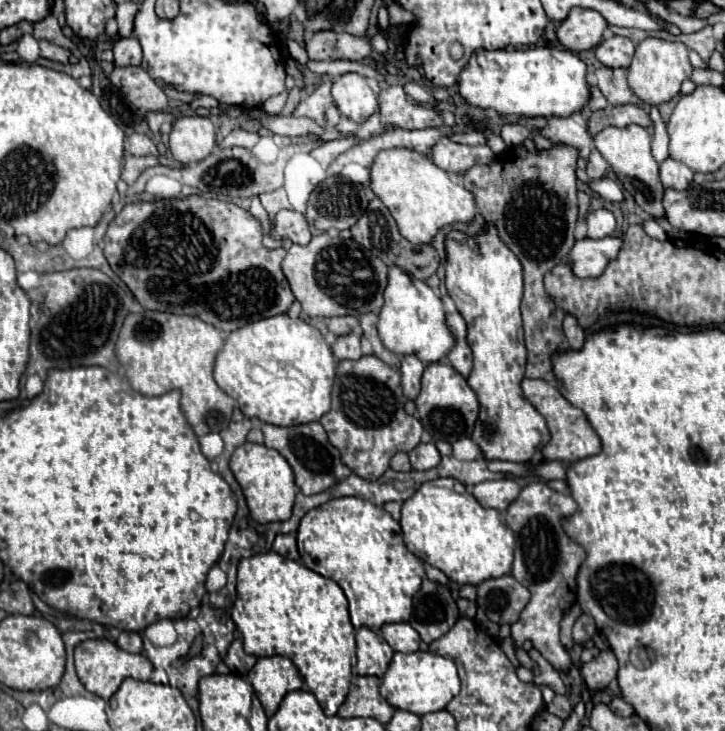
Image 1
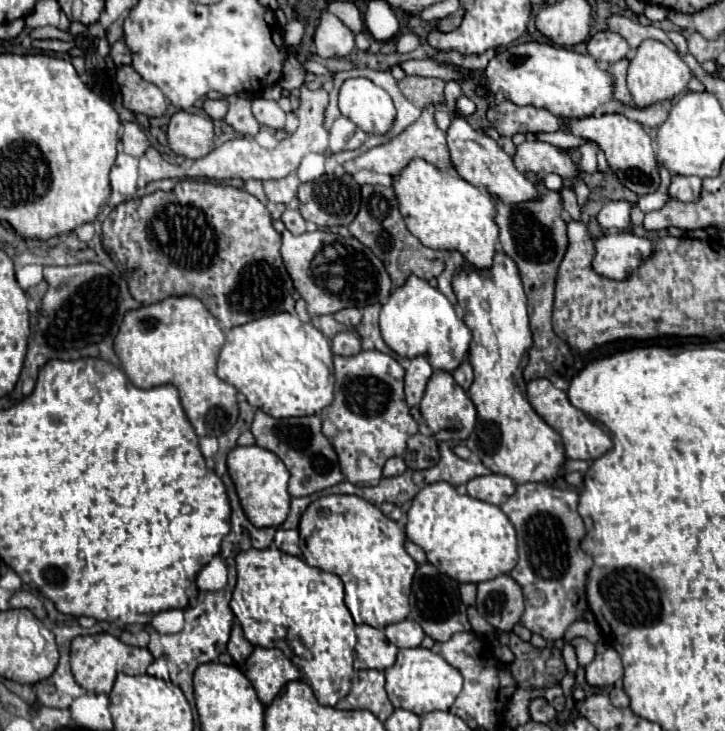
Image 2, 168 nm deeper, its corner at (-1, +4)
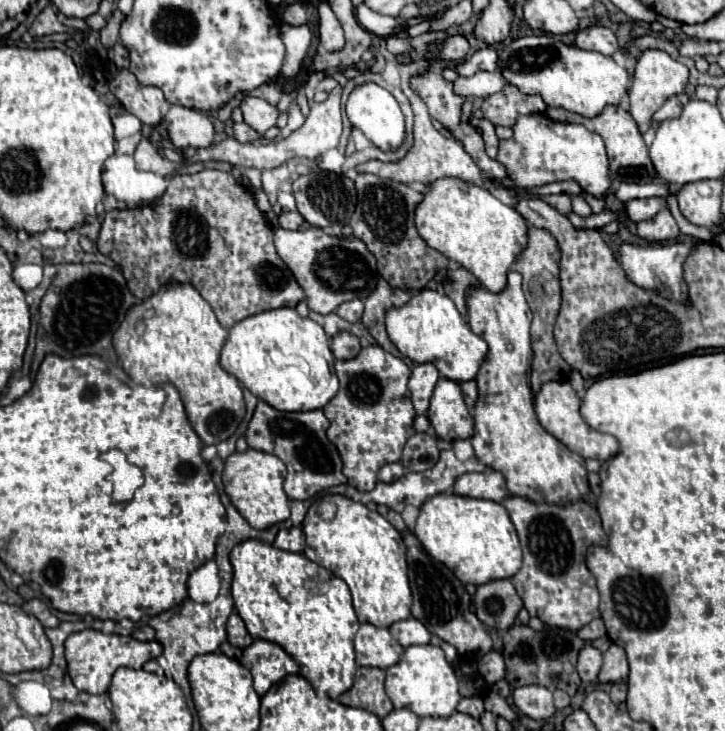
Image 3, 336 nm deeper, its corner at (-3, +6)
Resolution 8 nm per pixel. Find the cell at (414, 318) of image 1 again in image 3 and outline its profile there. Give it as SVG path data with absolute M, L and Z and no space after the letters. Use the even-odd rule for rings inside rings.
M422 289L414 293L406 305L392 307L386 313L386 331L404 357L414 363L434 363L442 377L456 383L476 379L480 365L488 357L486 341L472 333L468 321L442 291Z

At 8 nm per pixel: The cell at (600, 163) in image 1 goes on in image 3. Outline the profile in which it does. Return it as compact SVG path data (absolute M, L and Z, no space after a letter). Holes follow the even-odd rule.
M542 113L518 117L512 133L514 135L510 139L500 141L496 161L506 167L506 173L516 187L530 189L554 181L574 179L584 193L606 197L612 179L608 173L608 157L600 135L588 131L584 125L550 121L550 117Z

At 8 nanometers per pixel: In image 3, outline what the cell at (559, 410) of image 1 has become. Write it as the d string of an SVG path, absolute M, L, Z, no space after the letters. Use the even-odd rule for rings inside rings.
M548 381L548 383L544 383L540 393L534 397L534 407L536 407L536 415L538 415L540 425L550 435L554 435L562 445L566 445L570 451L578 453L580 457L606 461L606 459L610 459L610 457L614 457L618 453L618 441L612 435L590 429L582 421L580 397L576 395L576 391L570 387L568 381Z

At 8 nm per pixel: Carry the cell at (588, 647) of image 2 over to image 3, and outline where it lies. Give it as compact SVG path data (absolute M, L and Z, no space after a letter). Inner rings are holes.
M586 645L580 651L580 657L578 657L578 673L580 673L580 679L584 683L594 683L598 679L600 665L602 665L602 653L598 649L594 649L592 645Z

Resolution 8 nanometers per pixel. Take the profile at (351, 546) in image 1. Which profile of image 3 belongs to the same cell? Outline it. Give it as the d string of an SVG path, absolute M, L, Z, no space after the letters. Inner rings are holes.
M334 495L332 503L336 511L330 519L324 519L320 511L322 503L324 497L308 509L302 523L306 537L304 555L346 581L354 597L354 609L360 623L390 627L396 621L408 619L412 593L408 585L406 547L402 543L402 535L380 513L362 503Z

